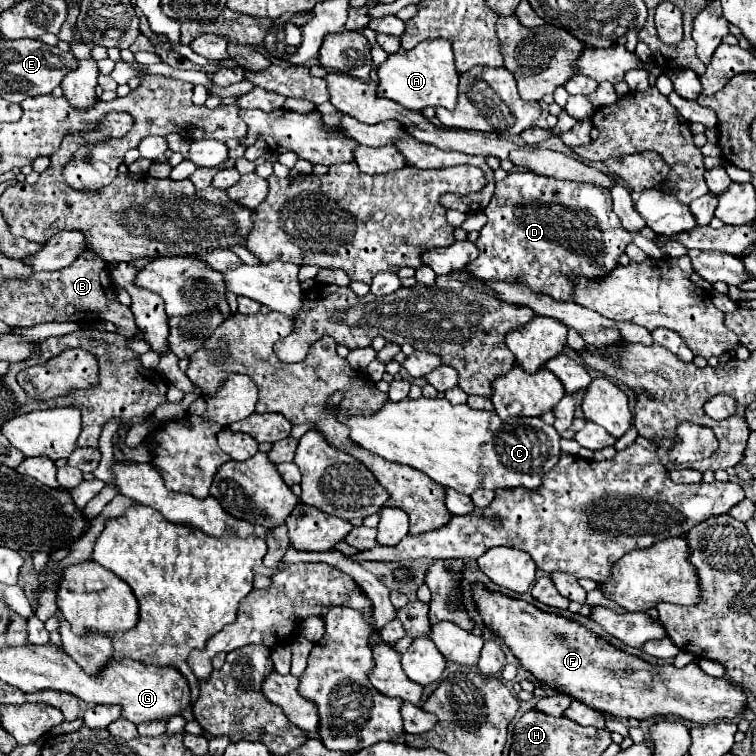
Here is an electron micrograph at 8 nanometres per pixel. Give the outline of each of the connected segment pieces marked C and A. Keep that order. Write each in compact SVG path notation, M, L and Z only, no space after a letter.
M403 399L385 401L379 411L371 415L349 415L337 413L337 419L349 427L349 439L363 449L383 457L391 463L409 465L429 475L435 483L457 489L459 493L471 495L477 489L505 489L505 487L527 487L535 489L541 485L541 475L549 473L559 459L559 435L553 425L543 423L539 417L511 417L501 421L495 411L475 411L469 405L451 405L447 399Z
M443 39L423 41L409 51L389 55L387 61L377 69L377 77L377 95L387 97L411 111L423 111L425 107L453 109L453 105L457 103L459 73L453 63L451 43Z

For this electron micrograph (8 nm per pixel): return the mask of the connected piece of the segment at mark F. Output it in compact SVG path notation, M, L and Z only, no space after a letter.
M483 585L475 587L473 597L485 621L485 627L503 639L503 643L519 659L523 669L531 671L547 687L567 693L569 697L583 701L591 709L597 709L609 715L617 715L617 717L649 719L649 717L663 715L663 717L679 717L679 719L687 719L699 725L707 725L717 719L735 719L747 707L747 695L739 685L729 683L723 677L711 677L703 673L697 663L689 663L683 669L677 669L673 665L663 665L663 667L649 665L639 657L633 657L633 655L627 655L615 649L613 645L599 639L597 635L593 635L591 631L587 631L573 619L565 619L555 613L539 611L537 607L533 607L531 603L523 599L513 599L501 593L491 593Z

